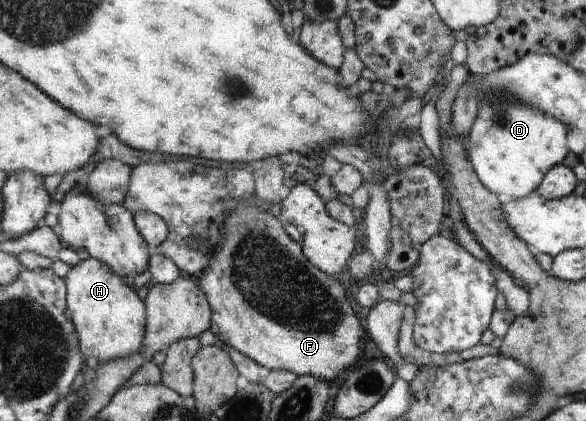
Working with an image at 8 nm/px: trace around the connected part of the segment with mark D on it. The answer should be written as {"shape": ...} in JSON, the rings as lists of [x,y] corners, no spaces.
{"shape":[[[507,92],[489,93],[480,98],[477,116],[465,139],[467,156],[480,181],[504,199],[522,199],[535,192],[553,166],[569,154],[567,126],[561,119],[524,103]]]}

